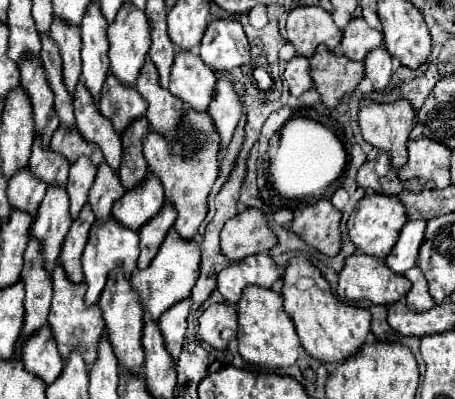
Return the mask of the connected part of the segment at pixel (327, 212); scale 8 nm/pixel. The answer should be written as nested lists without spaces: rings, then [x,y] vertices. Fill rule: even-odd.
[[[317,200],[315,204],[301,204],[295,208],[291,230],[319,252],[335,256],[341,250],[339,224],[341,212],[329,200]]]

